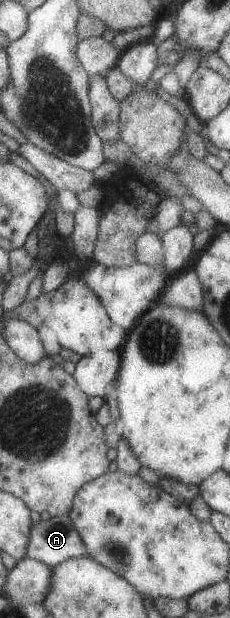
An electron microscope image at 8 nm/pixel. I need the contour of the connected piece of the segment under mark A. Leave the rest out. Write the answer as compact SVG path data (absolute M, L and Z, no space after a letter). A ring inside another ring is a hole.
M70 515L50 516L32 526L26 557L55 569L68 559L88 557L88 550Z

